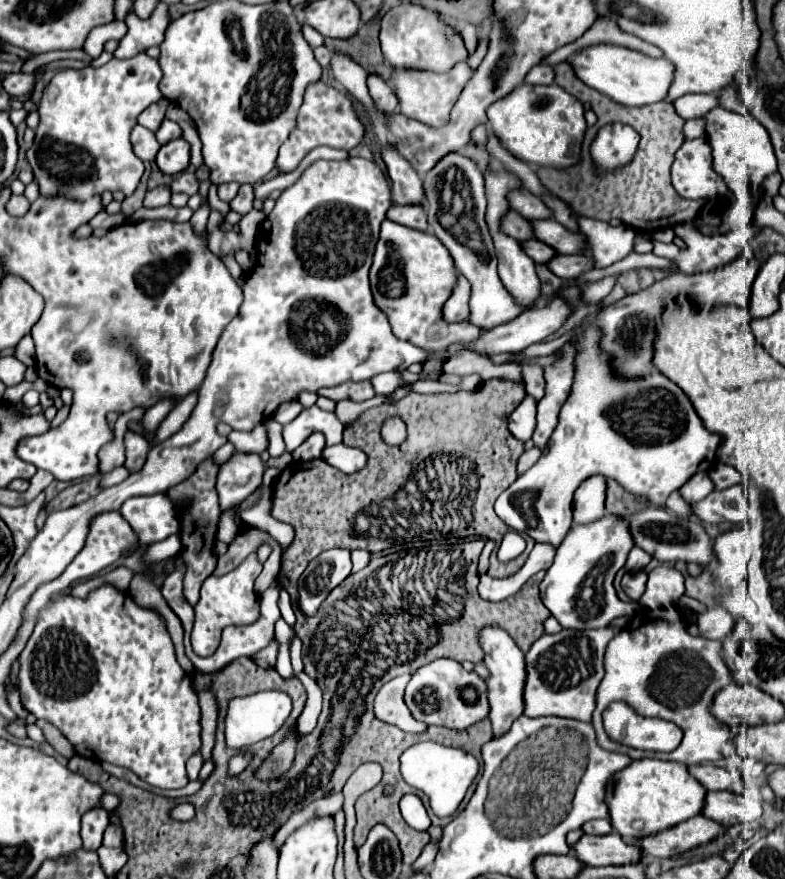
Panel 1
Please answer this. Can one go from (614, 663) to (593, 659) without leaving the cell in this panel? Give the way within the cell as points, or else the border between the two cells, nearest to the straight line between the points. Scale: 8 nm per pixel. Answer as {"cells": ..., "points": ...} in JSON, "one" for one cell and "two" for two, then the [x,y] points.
{"cells":"two","points":[[592,723],[592,715],[596,708],[597,690],[605,675],[605,650],[607,644],[617,634],[618,629]]}

